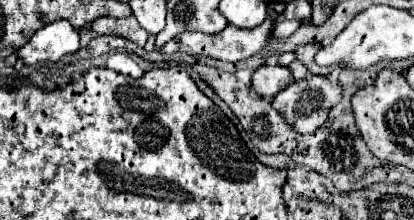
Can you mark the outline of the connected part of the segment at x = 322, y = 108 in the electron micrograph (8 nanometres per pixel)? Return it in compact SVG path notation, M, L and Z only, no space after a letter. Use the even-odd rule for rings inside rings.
M313 75L311 79L301 79L301 81L291 83L289 87L285 87L279 95L275 95L271 105L273 105L273 109L283 113L283 117L291 129L295 129L301 135L307 135L307 133L315 133L315 129L319 129L325 123L329 109L335 103L339 103L339 99L341 99L339 83L331 85L323 75Z

